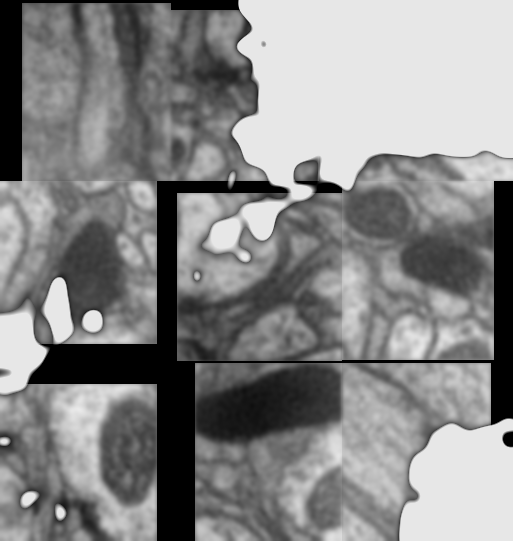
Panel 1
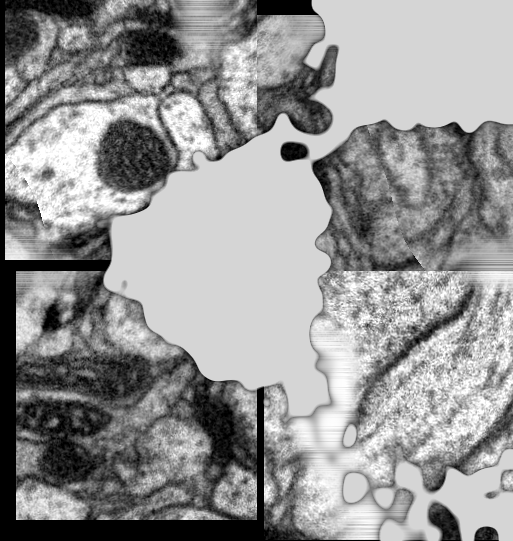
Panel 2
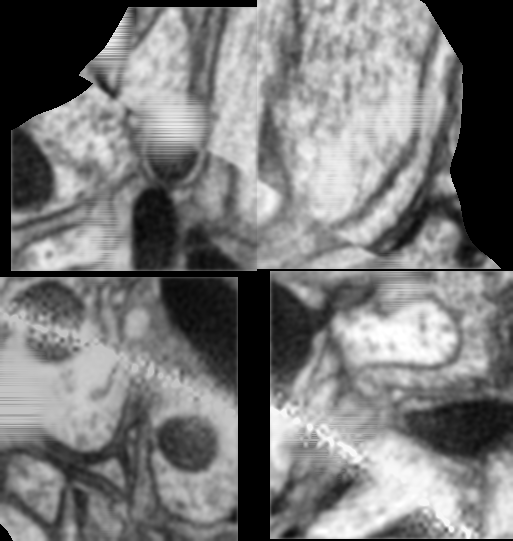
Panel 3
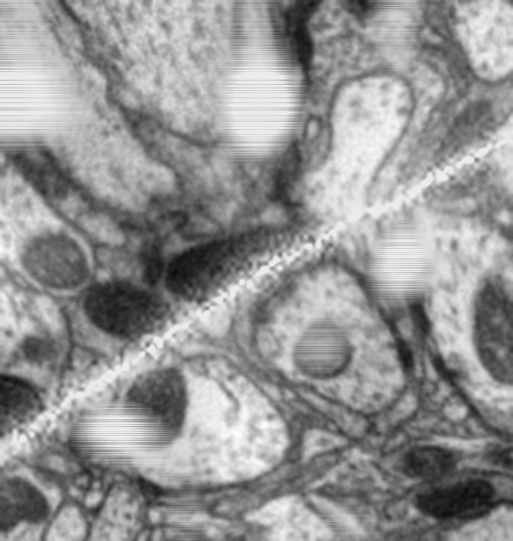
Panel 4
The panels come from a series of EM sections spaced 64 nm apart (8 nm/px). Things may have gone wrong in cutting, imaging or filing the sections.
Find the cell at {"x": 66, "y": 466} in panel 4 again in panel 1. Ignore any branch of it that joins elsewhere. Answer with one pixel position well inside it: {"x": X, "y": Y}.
{"x": 180, "y": 94}

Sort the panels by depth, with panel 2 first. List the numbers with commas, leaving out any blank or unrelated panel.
2, 1, 3, 4

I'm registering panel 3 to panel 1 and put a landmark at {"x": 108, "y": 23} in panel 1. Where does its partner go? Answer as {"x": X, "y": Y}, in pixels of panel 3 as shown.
{"x": 391, "y": 223}

